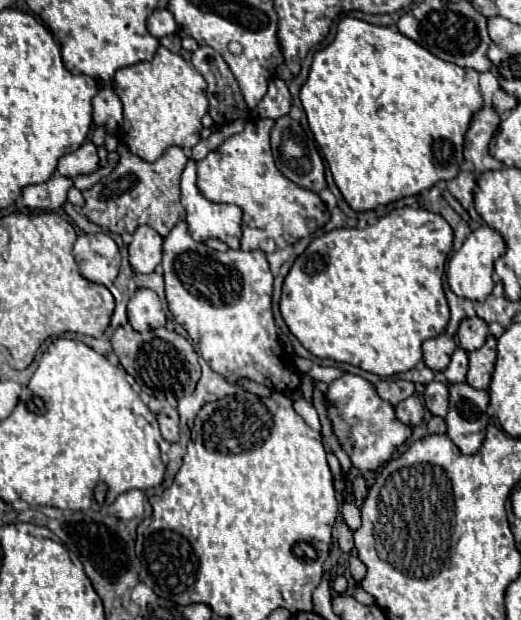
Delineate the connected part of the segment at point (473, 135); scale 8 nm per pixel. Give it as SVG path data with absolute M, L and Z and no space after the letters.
M482 107L472 117L470 129L466 133L466 143L464 143L464 159L472 161L478 173L504 167L504 163L500 163L488 153L490 139L498 129L498 125L500 125L500 115L494 107Z

